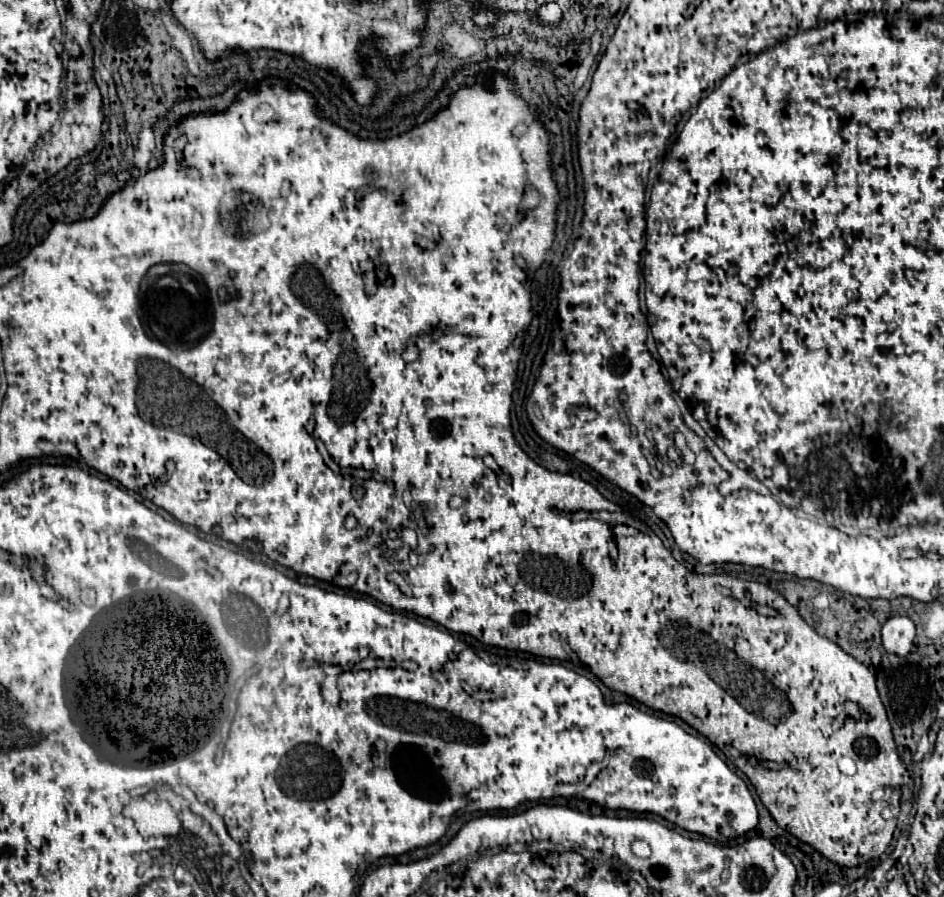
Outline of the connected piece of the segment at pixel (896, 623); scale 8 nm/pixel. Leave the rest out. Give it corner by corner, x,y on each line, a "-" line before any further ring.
891,617
883,625
883,647
889,653
907,657
914,647
915,625
909,617

